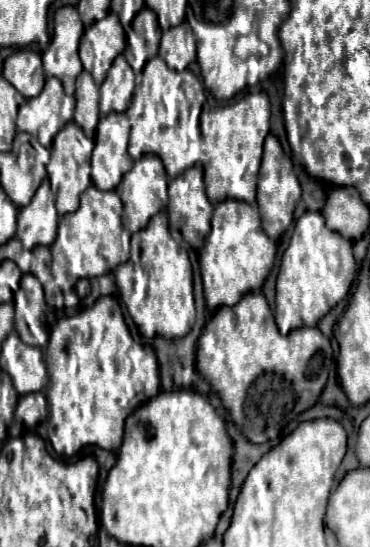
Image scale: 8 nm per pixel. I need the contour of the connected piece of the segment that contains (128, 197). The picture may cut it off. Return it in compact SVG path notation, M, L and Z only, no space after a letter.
M146 155L142 159L138 159L134 163L134 167L122 177L122 183L116 188L123 204L122 222L124 229L128 229L130 233L136 233L148 225L150 217L160 213L162 209L166 209L166 203L168 203L166 189L168 189L168 175L164 171L162 161L156 155Z

